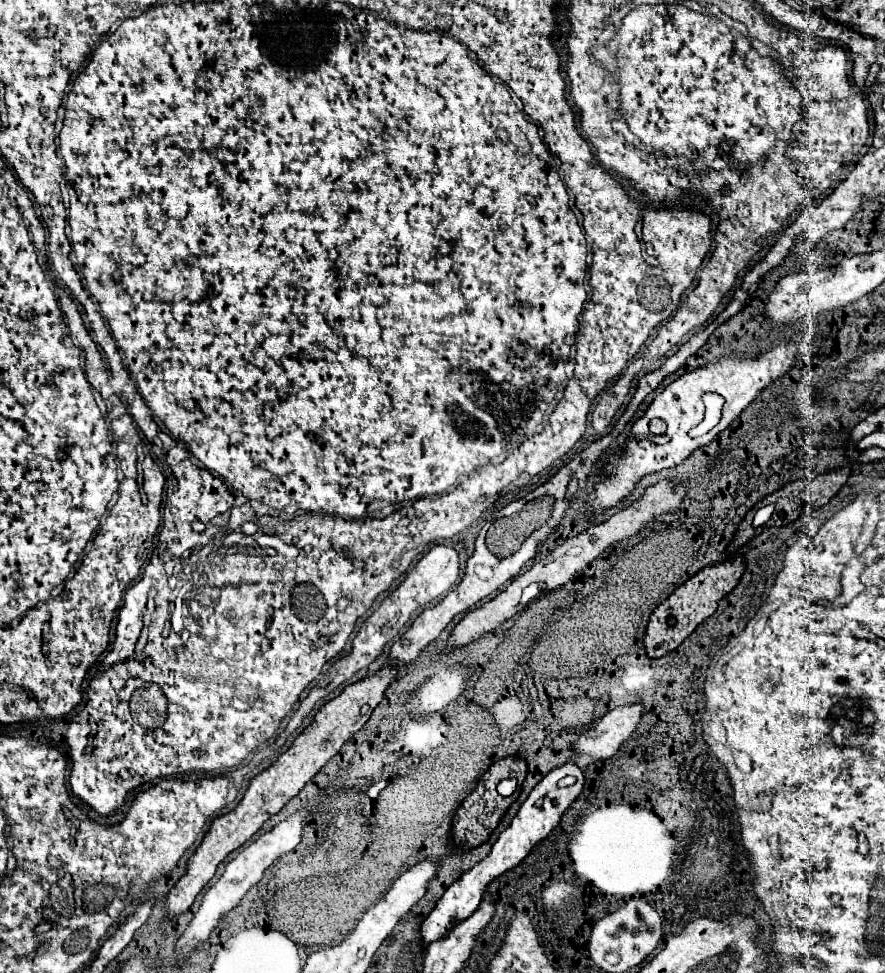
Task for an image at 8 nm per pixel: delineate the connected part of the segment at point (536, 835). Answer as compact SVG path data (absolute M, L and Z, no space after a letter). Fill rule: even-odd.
M565 762L561 766L555 766L553 770L549 770L541 782L529 792L527 800L521 804L521 808L517 810L513 822L499 834L497 842L491 846L491 852L481 860L481 864L475 864L475 868L463 872L463 876L459 876L459 880L455 884L451 884L451 888L447 888L447 892L443 894L443 898L437 902L435 910L429 912L421 924L421 948L425 950L431 942L441 940L441 936L447 936L447 932L453 928L455 922L465 920L467 916L471 916L481 900L483 900L483 892L487 888L489 882L493 882L497 876L501 876L505 870L517 866L539 842L543 842L561 822L561 816L569 810L571 802L583 792L583 784L585 784L585 774L579 766ZM565 776L573 776L575 784L571 786L559 786L559 780Z

